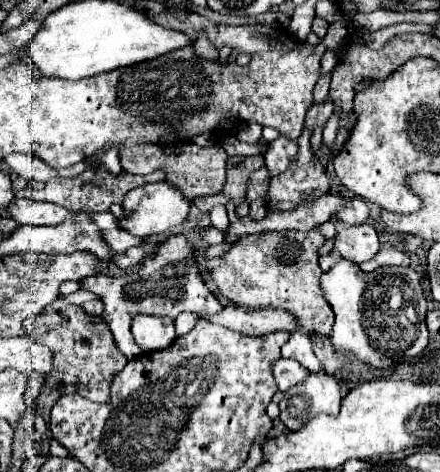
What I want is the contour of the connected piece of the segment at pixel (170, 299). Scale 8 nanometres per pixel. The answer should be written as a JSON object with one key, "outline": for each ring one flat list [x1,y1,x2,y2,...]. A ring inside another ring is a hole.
{"outline":[[171,235,159,245,155,255,143,261,143,267,137,275,127,275,119,279,105,275,89,275,85,277,85,281,81,281,83,289,93,291,97,297,101,297,105,305,101,319,109,325,115,345,121,353,125,353,125,347,131,347,131,321,139,313,177,319,179,313,193,313,201,317,223,311,221,303,199,277,197,265,191,257,191,249,193,247,187,243,185,235]]}

